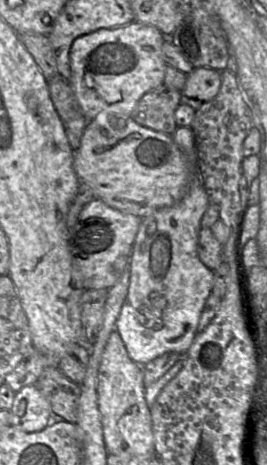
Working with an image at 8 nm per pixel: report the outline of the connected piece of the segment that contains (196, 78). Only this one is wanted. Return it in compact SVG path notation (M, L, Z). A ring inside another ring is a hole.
M208 67L194 68L188 74L185 87L181 92L189 98L207 102L217 96L221 84L220 71Z

